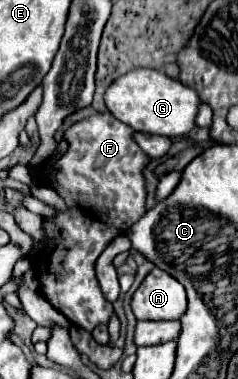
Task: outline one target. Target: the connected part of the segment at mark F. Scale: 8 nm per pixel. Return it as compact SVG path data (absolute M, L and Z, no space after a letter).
M109 112L95 114L83 122L73 124L65 138L69 142L69 150L57 160L55 168L57 174L49 182L59 196L67 202L69 212L59 212L53 220L45 220L45 232L49 238L53 238L45 250L45 260L39 268L39 282L41 292L47 296L53 308L57 308L61 314L65 314L75 326L81 326L85 330L93 330L97 324L107 324L113 306L103 296L101 286L95 278L95 260L105 250L105 246L117 238L119 234L127 232L143 214L145 214L145 182L143 182L143 168L147 164L147 154L133 142L131 138L133 130L127 124L121 124L115 120Z

